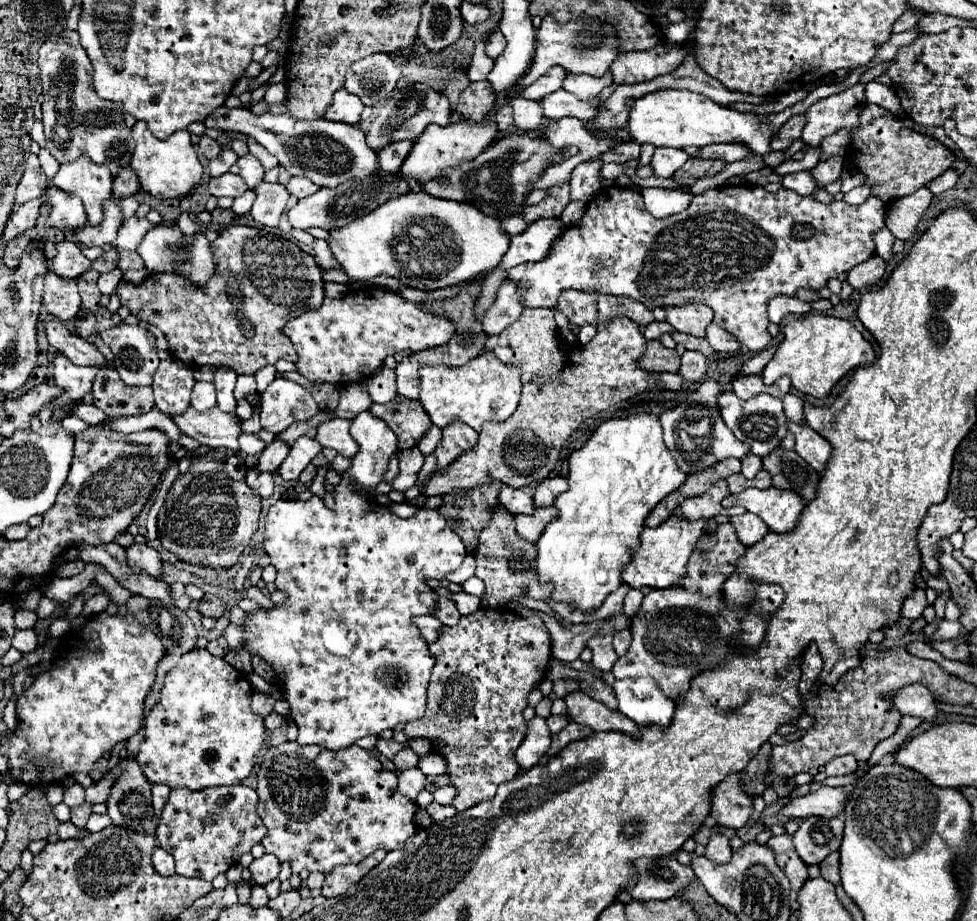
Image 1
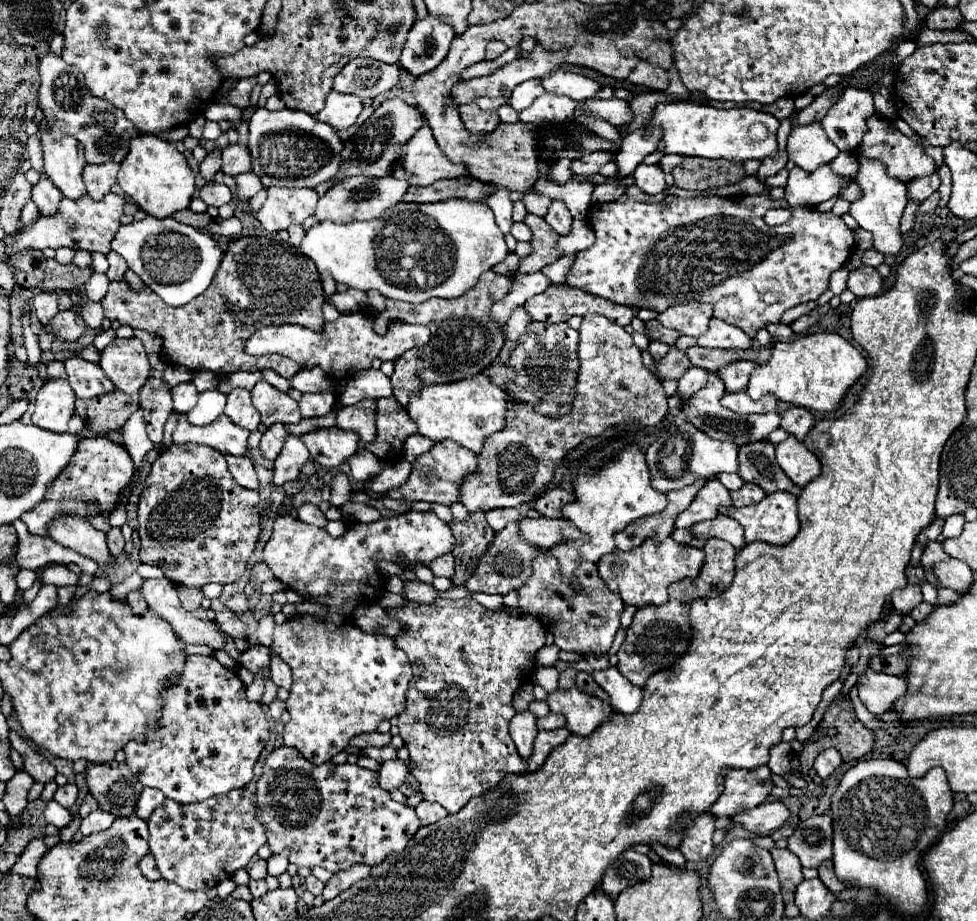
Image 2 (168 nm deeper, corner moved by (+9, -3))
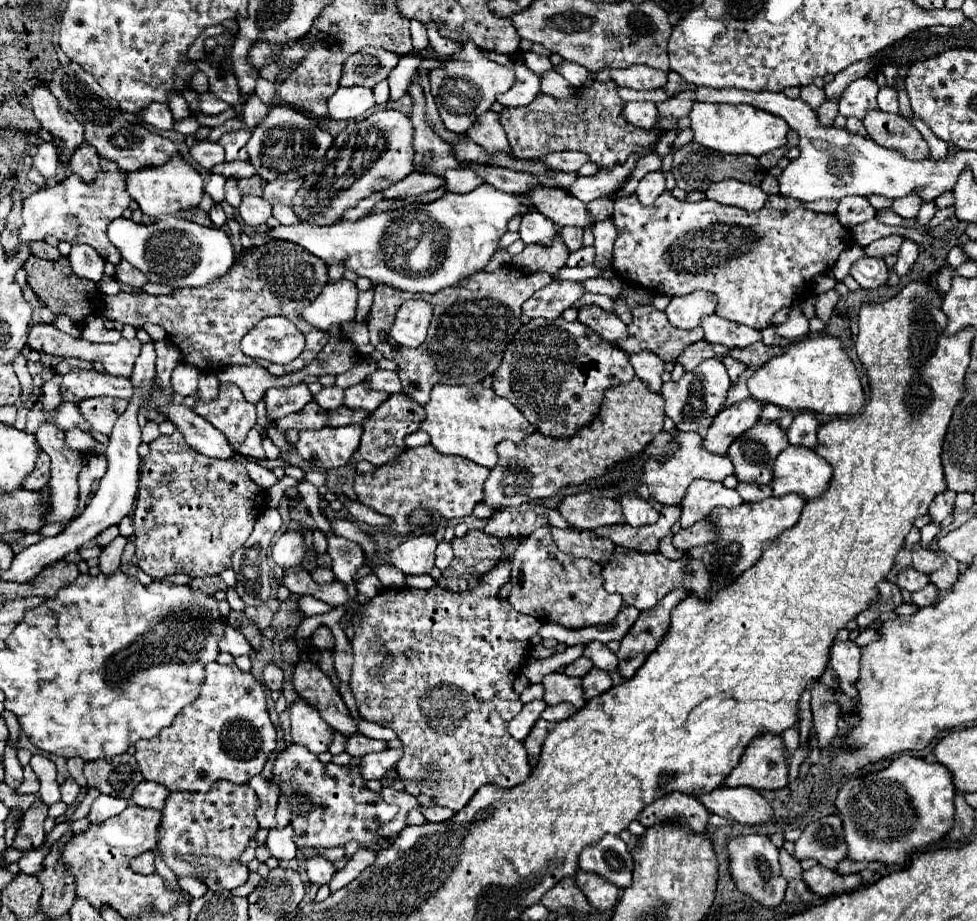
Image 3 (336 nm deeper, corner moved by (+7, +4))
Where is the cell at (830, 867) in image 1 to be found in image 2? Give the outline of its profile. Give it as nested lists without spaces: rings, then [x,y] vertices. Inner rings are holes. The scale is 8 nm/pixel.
[[[826,860],[826,862],[822,862],[820,866],[818,866],[818,878],[824,882],[824,886],[830,890],[830,892],[834,892],[834,894],[838,894],[838,892],[842,892],[846,886],[836,878],[836,874],[834,874],[834,868],[832,868],[832,862],[830,860]]]

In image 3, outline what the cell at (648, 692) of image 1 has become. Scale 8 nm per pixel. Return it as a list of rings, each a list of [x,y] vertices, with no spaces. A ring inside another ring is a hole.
[[[598,641],[586,643],[586,647],[584,647],[584,657],[588,657],[588,659],[594,663],[594,667],[606,671],[606,673],[612,677],[614,685],[622,683],[622,677],[620,677],[618,671],[616,671],[616,669],[618,669],[618,659],[616,659],[616,655],[614,655],[604,643],[598,643]]]

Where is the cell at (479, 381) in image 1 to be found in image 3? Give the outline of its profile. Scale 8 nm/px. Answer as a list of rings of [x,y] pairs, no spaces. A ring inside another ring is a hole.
[[[482,383],[474,385],[436,385],[432,389],[430,401],[424,405],[426,421],[420,423],[420,429],[430,435],[430,445],[446,455],[466,457],[482,467],[492,469],[498,461],[496,445],[500,441],[520,443],[530,433],[530,423],[526,417],[504,397],[498,397],[492,389],[486,389]]]

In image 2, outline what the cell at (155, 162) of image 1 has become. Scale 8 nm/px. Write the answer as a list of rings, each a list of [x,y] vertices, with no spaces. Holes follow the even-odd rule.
[[[140,134],[132,138],[130,152],[120,164],[118,184],[146,214],[154,218],[168,218],[190,206],[194,194],[194,172],[188,166],[186,156],[178,152],[172,142],[152,134]]]

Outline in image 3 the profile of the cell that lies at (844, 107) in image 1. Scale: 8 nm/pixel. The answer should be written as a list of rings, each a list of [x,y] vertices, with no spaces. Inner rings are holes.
[[[864,77],[864,79],[856,79],[854,83],[850,83],[846,87],[846,91],[842,93],[842,99],[840,99],[840,113],[844,117],[858,117],[858,119],[864,119],[864,115],[870,111],[870,109],[876,109],[878,103],[876,103],[876,95],[878,95],[880,87],[876,85],[874,79],[870,77]]]

